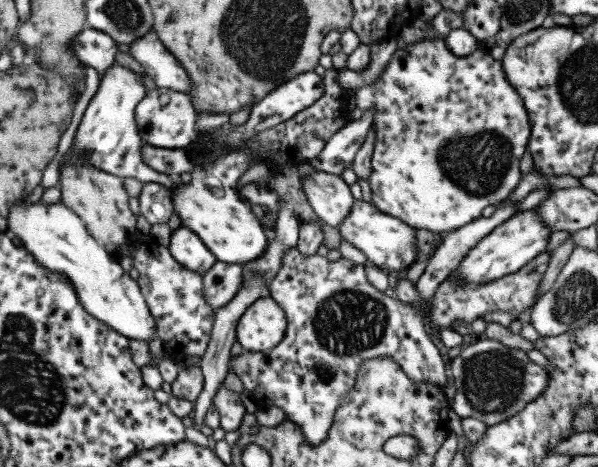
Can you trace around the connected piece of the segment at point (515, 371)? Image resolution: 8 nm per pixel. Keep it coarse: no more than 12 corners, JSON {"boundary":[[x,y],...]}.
{"boundary":[[485,337],[449,365],[462,420],[489,427],[548,390],[528,353]]}

